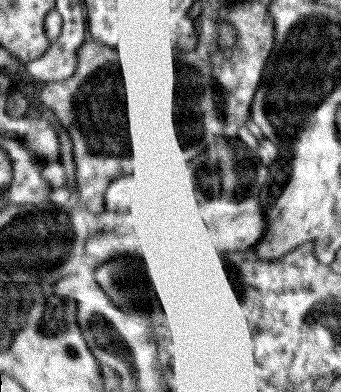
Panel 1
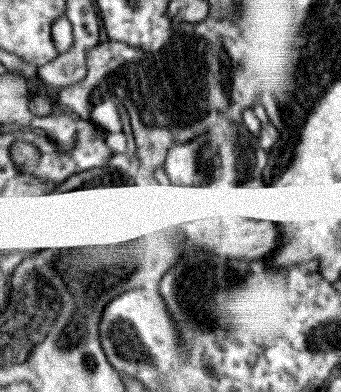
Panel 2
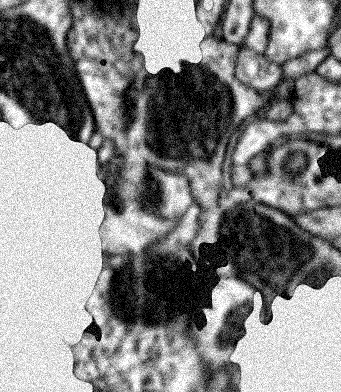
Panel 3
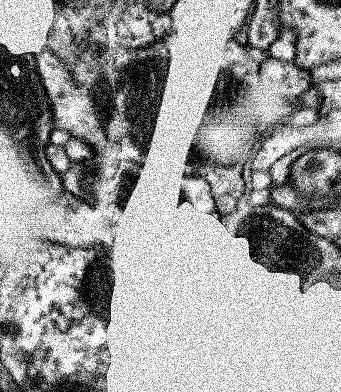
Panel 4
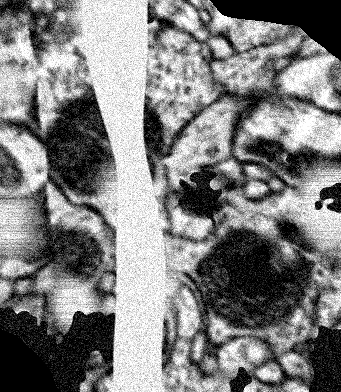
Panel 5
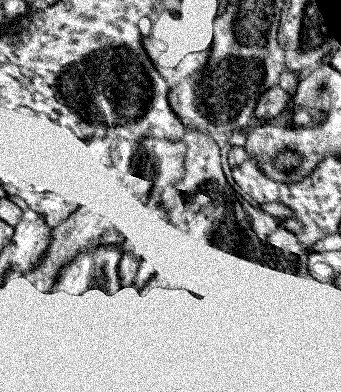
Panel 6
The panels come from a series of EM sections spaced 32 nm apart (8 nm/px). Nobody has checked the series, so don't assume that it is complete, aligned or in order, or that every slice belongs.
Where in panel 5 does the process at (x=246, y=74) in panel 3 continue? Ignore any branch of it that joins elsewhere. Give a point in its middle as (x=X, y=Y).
(x=239, y=355)

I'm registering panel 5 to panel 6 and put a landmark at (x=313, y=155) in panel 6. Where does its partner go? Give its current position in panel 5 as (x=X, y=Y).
(x=92, y=367)

